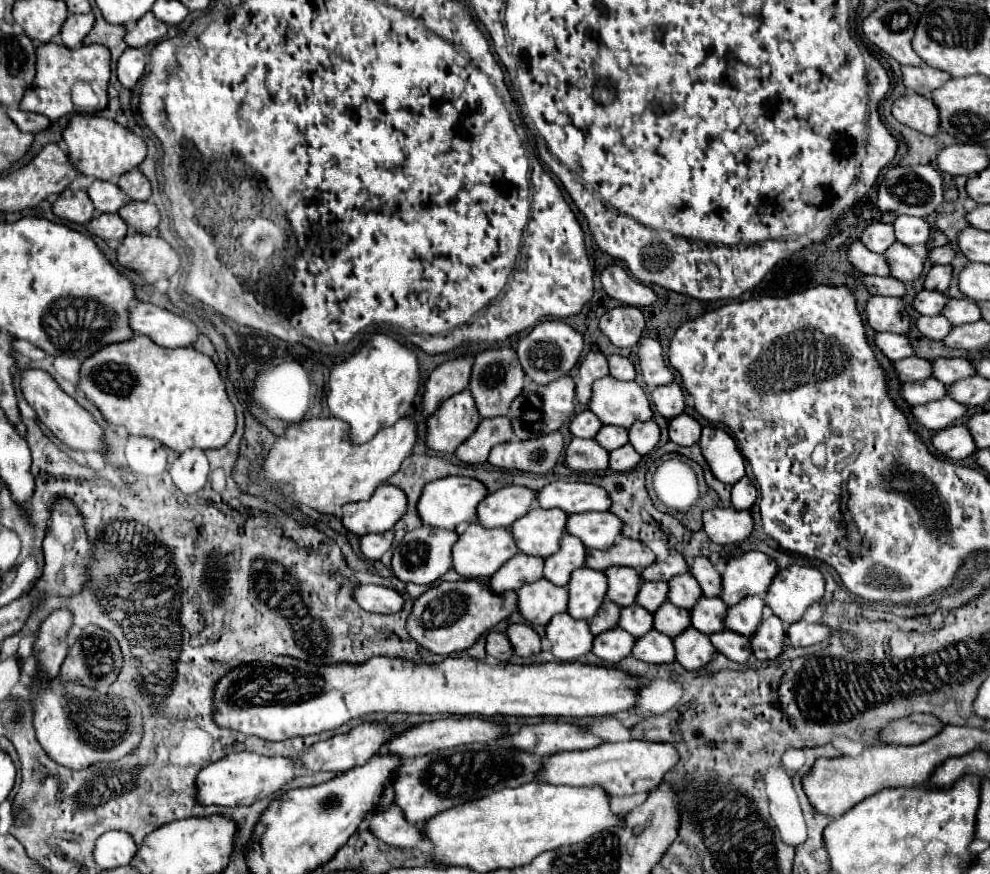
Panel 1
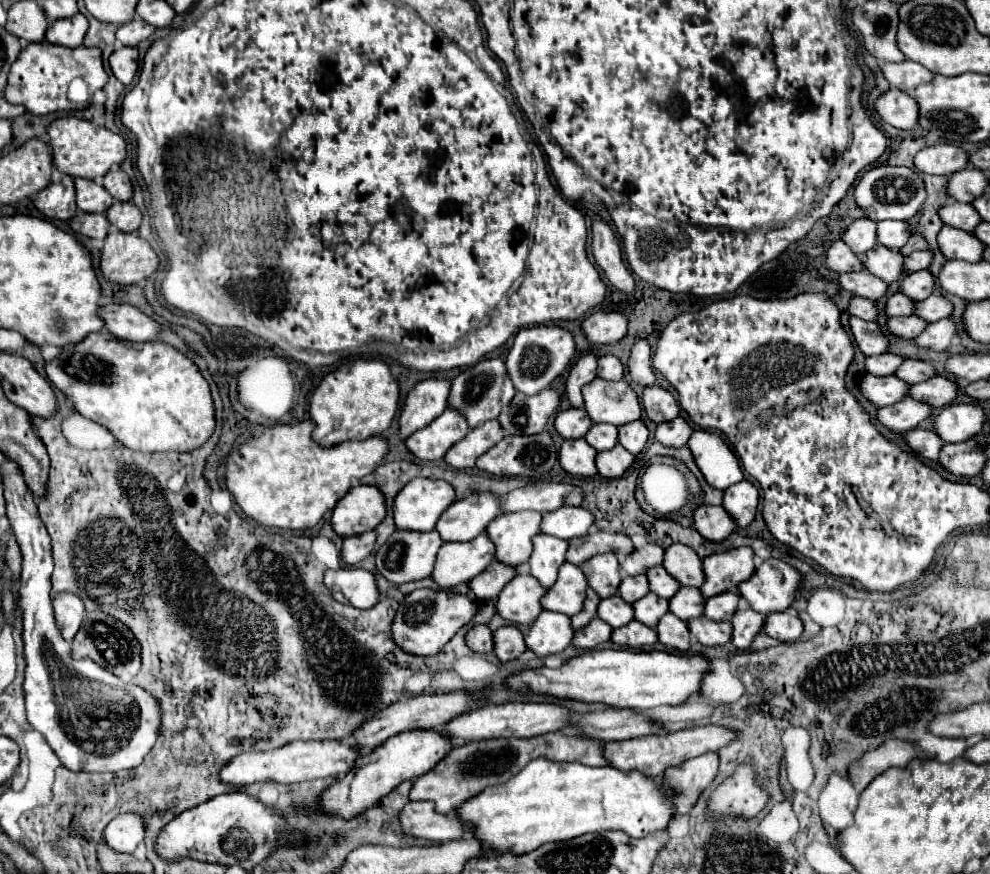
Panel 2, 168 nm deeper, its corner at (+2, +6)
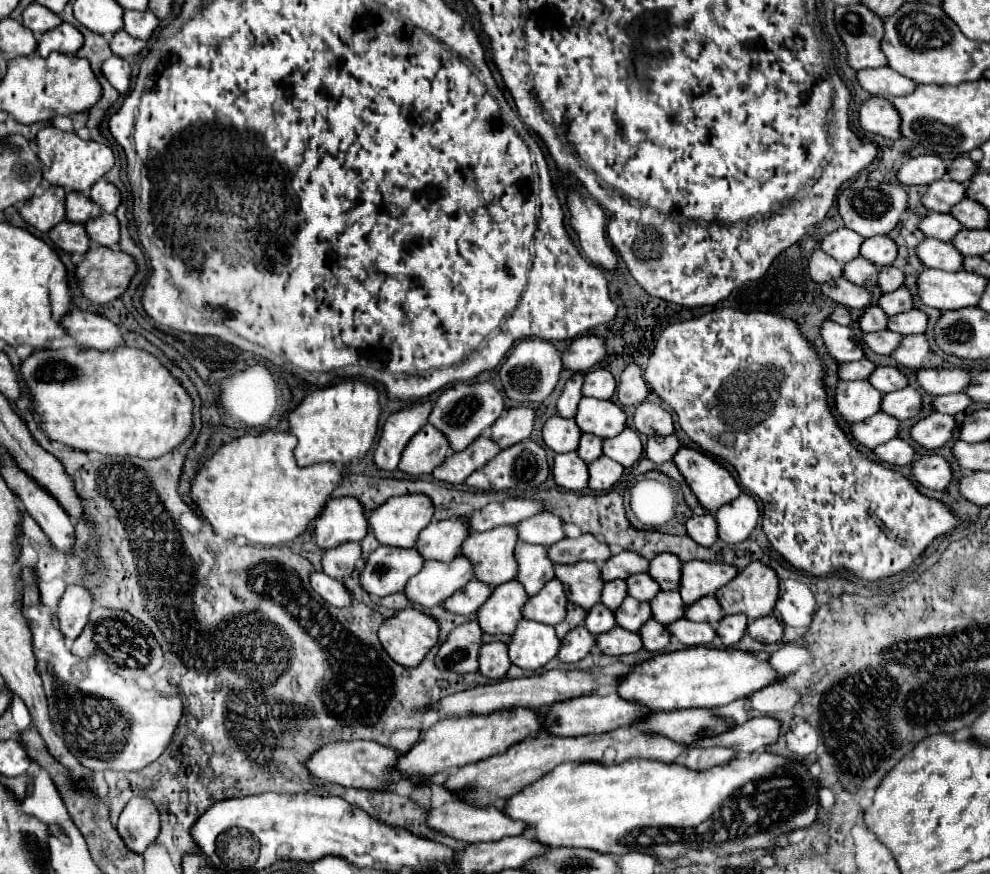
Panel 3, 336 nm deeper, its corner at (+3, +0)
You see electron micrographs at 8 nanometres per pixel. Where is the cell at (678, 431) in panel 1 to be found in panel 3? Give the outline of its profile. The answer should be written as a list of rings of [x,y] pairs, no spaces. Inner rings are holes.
[[[674,433],[672,435],[666,435],[666,437],[656,435],[656,437],[650,437],[648,439],[646,457],[660,465],[660,463],[670,461],[676,455],[678,449],[680,449],[680,441],[678,441],[678,437]]]

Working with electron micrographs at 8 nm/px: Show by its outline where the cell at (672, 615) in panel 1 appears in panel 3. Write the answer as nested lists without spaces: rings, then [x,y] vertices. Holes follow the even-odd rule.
[[[628,597],[616,611],[618,625],[628,631],[640,631],[640,627],[648,619],[652,619],[652,607],[648,601],[638,601],[638,599]]]

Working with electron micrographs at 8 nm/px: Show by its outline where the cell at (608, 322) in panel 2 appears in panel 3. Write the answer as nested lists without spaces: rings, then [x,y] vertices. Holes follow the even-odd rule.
[[[584,335],[574,339],[572,345],[562,353],[562,363],[570,371],[586,373],[604,359],[606,351],[606,339],[598,335]]]

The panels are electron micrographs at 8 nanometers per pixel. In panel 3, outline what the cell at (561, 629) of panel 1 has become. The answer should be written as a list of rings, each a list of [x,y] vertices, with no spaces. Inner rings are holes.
[[[522,619],[520,627],[512,635],[512,641],[508,643],[508,649],[514,665],[528,671],[538,671],[556,657],[560,639],[556,637],[552,625]]]

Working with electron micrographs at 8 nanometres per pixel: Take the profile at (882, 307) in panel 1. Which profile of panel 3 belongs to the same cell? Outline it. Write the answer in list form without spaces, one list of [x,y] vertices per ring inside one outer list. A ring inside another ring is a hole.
[[[838,305],[838,307],[832,311],[830,319],[832,319],[832,321],[836,321],[836,323],[840,323],[840,325],[852,325],[850,311],[848,311],[846,307],[842,307],[842,305]]]

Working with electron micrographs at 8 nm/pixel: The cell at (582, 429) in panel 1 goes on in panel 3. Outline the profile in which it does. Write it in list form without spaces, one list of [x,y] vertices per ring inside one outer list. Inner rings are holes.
[[[554,415],[546,421],[544,429],[542,429],[542,437],[544,443],[556,451],[556,453],[568,453],[568,451],[576,451],[582,431],[576,425],[574,419],[566,419],[560,415]]]

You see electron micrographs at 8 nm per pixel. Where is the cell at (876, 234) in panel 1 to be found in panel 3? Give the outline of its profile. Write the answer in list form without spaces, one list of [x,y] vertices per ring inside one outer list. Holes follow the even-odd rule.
[[[838,229],[834,233],[830,233],[824,241],[822,241],[822,251],[826,251],[828,255],[832,255],[836,261],[840,263],[848,263],[852,259],[856,259],[860,255],[860,245],[862,245],[864,237],[858,235],[856,231],[850,229]]]

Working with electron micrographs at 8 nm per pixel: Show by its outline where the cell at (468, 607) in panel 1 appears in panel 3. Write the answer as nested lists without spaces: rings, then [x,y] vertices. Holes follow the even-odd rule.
[[[414,607],[400,609],[378,631],[384,651],[402,667],[416,667],[436,645],[440,625],[432,615]]]

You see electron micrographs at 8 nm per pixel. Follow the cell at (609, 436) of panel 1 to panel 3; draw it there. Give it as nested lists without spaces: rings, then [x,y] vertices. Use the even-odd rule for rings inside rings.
[[[584,433],[582,439],[580,439],[580,445],[578,445],[578,455],[586,463],[592,463],[594,459],[598,459],[602,455],[602,439],[596,437],[596,435]]]

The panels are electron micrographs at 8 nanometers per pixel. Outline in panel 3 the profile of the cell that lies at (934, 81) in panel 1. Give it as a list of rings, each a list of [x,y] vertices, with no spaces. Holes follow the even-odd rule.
[[[888,65],[858,71],[858,81],[868,93],[872,93],[876,97],[886,97],[886,99],[894,99],[898,95],[908,95],[918,85],[916,81],[912,81],[904,75],[896,75],[896,71]]]

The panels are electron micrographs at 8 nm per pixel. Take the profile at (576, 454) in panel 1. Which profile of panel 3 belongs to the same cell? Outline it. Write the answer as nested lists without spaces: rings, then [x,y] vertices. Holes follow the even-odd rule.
[[[576,451],[562,453],[554,457],[552,465],[554,481],[570,491],[584,491],[588,487],[588,465],[580,459]]]

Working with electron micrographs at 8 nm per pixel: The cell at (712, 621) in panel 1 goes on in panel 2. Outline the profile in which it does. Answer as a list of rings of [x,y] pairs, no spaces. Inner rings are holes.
[[[681,587],[669,599],[669,611],[683,621],[689,621],[691,617],[699,617],[701,609],[703,609],[703,597],[693,587]]]

